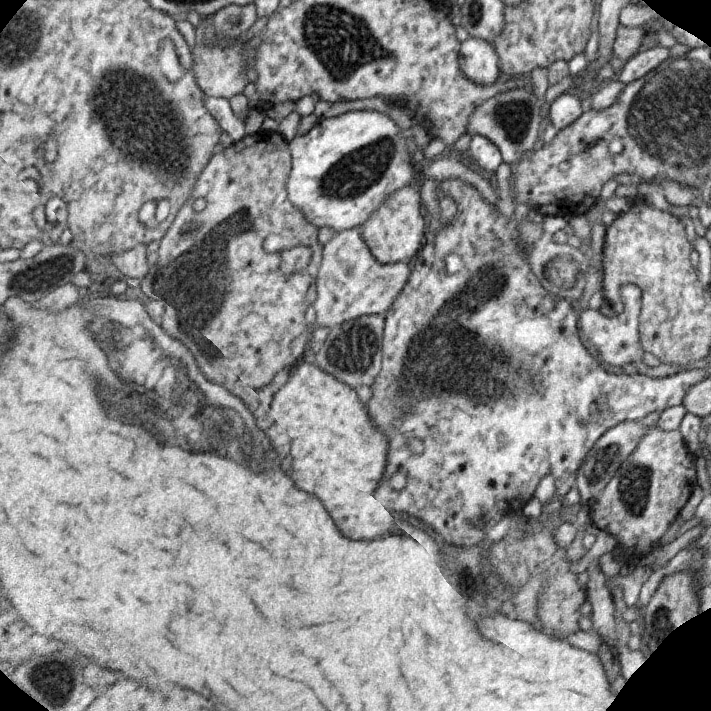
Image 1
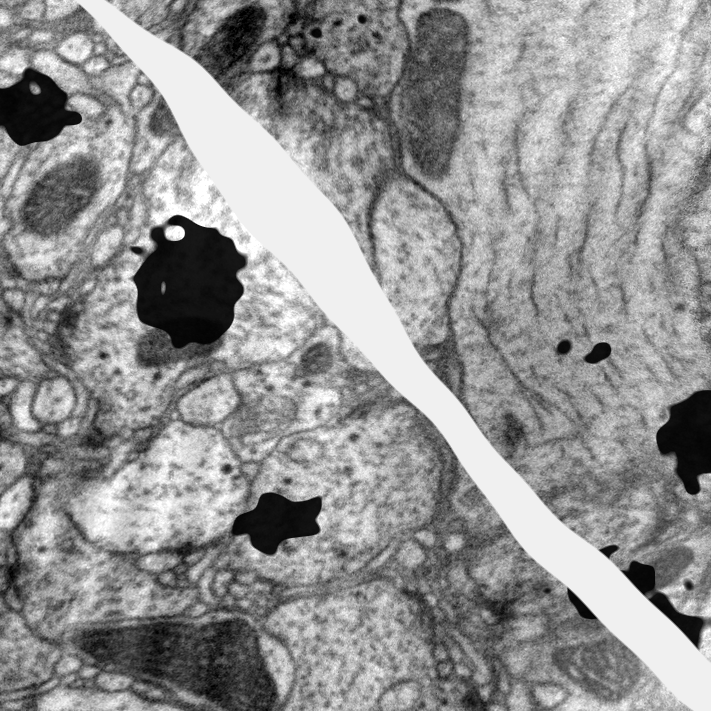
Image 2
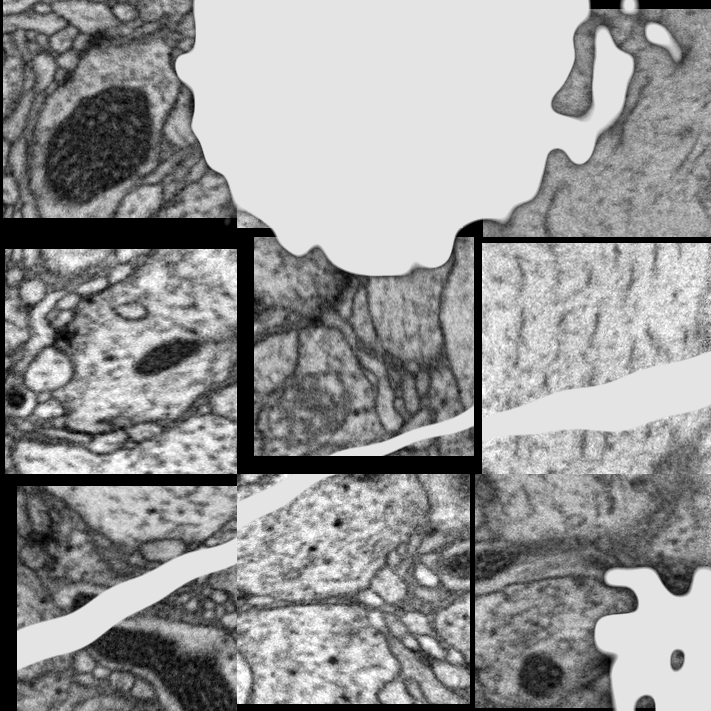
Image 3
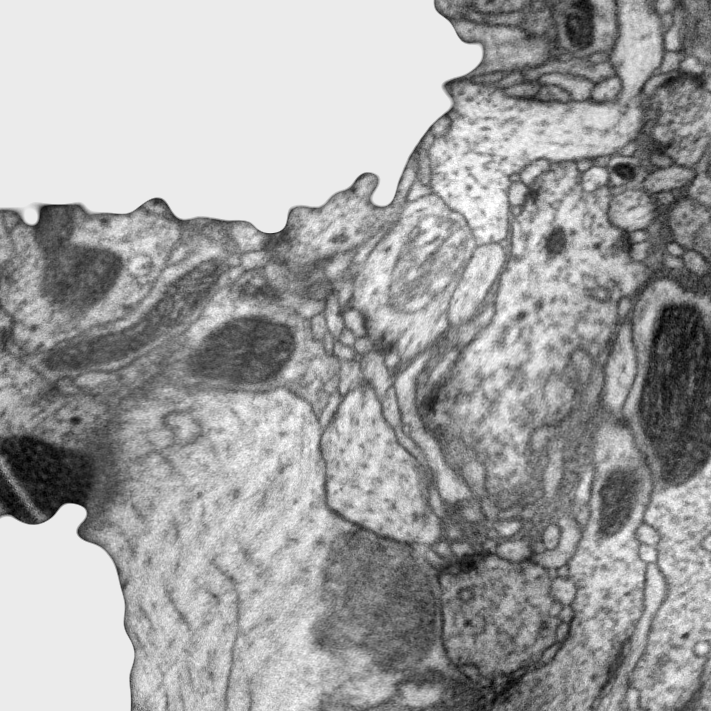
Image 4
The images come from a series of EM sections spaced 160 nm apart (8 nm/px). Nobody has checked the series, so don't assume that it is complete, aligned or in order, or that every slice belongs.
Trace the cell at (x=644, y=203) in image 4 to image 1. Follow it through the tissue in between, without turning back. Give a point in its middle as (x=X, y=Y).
(x=510, y=121)

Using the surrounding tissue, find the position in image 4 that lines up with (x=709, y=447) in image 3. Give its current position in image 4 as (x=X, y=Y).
(x=43, y=510)

